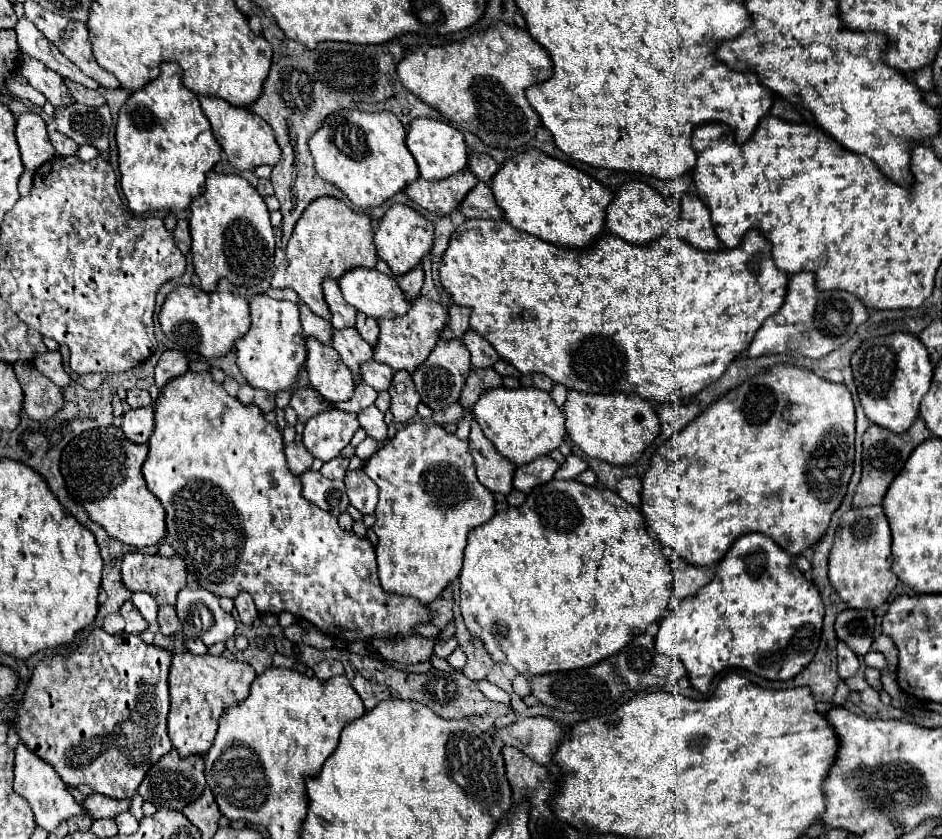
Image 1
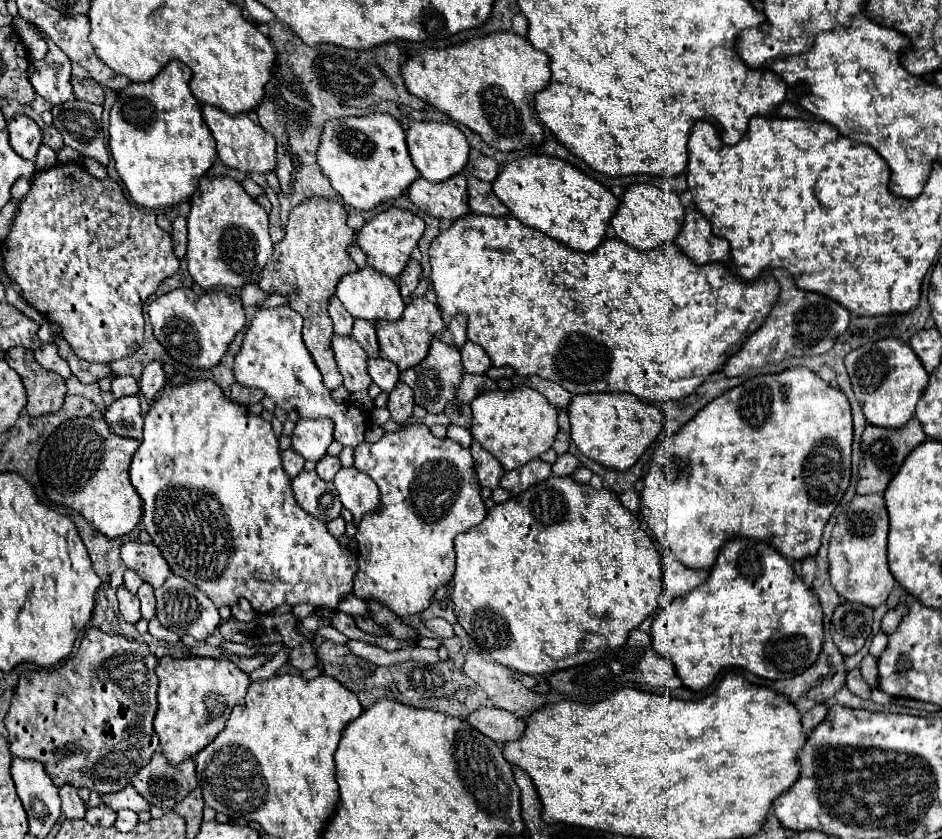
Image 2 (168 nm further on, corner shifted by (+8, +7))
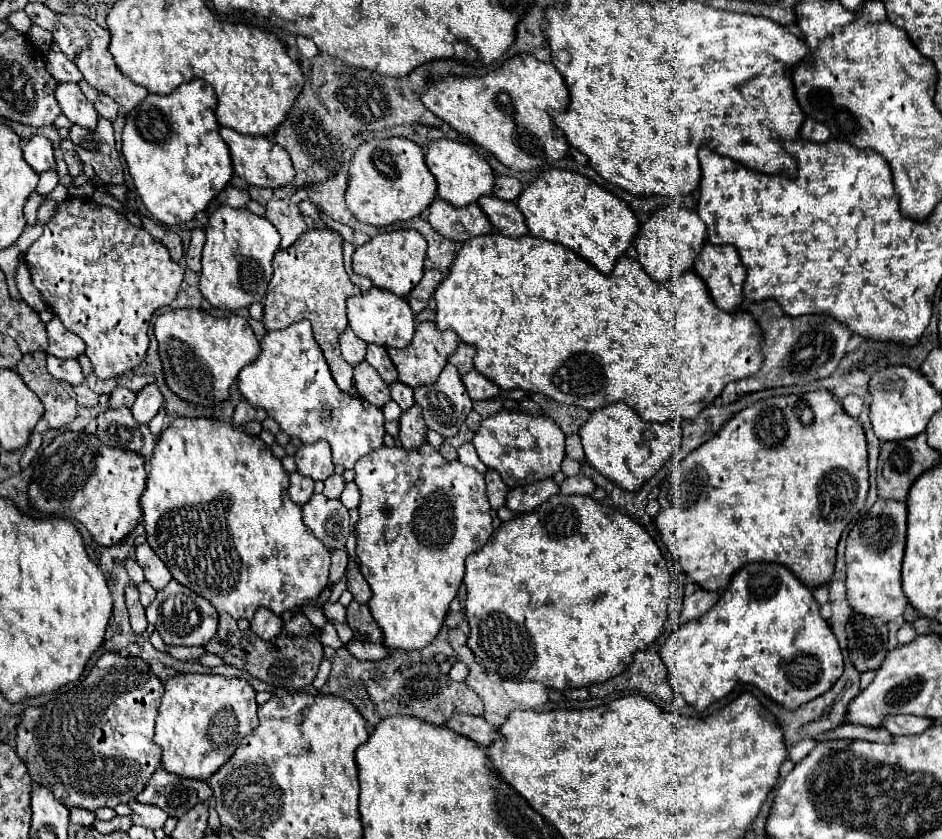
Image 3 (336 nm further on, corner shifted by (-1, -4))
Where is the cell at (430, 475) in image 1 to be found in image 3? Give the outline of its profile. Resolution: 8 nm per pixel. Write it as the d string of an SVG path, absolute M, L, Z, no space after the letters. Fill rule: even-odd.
M424 443L416 451L384 445L364 455L364 459L354 465L354 473L354 483L360 489L360 519L354 527L356 557L360 559L360 569L372 591L368 601L370 613L382 629L382 643L386 647L406 651L422 649L432 643L444 625L448 607L458 595L460 583L463 583L466 557L488 543L492 535L484 475L460 461L446 461L430 443ZM386 525L400 527L398 539L390 545L382 539Z

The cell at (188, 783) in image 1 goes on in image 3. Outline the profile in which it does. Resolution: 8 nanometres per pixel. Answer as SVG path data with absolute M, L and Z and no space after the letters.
M158 767L152 773L152 779L146 783L144 791L136 797L136 801L146 805L156 805L164 809L170 817L180 817L196 803L204 803L210 797L212 789L208 787L206 781L184 779Z

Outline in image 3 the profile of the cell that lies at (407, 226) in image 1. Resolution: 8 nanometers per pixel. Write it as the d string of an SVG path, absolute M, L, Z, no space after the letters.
M400 229L390 233L380 233L372 237L368 243L358 247L352 255L352 271L356 275L368 277L374 287L392 291L398 297L406 297L422 279L424 275L424 257L426 257L426 243L418 231Z

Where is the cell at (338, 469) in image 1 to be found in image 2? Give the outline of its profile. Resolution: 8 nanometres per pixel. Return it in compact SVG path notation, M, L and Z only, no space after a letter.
M325 454L325 456L317 462L315 472L317 472L319 478L323 478L323 480L333 480L333 476L337 474L339 468L341 468L339 458L337 458L337 456L329 456L329 454Z

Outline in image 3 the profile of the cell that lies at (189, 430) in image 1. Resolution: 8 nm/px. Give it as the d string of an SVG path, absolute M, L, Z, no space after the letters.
M184 417L174 419L172 425L162 433L162 437L160 437L156 449L154 449L154 455L150 459L150 473L148 473L148 481L146 481L146 489L142 493L140 505L142 505L142 513L144 513L144 527L146 527L146 535L148 535L146 537L148 545L164 561L164 565L172 573L172 579L176 579L180 585L192 589L200 597L208 599L218 613L228 613L234 619L252 621L256 609L262 605L262 607L272 609L276 615L282 615L284 611L290 611L290 609L302 605L304 601L318 597L320 591L328 583L330 553L320 543L320 539L316 539L308 531L308 527L304 525L302 515L300 515L300 505L296 505L290 499L290 495L288 495L288 473L284 471L280 459L276 459L272 455L270 447L266 447L260 437L246 435L242 429L238 429L230 423L214 421L214 419L202 419L202 417L200 419L184 419Z

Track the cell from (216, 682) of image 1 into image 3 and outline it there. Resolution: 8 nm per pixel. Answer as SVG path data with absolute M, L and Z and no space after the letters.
M178 673L164 683L154 743L162 749L162 767L180 777L206 781L236 751L242 737L258 727L256 693L244 679Z

